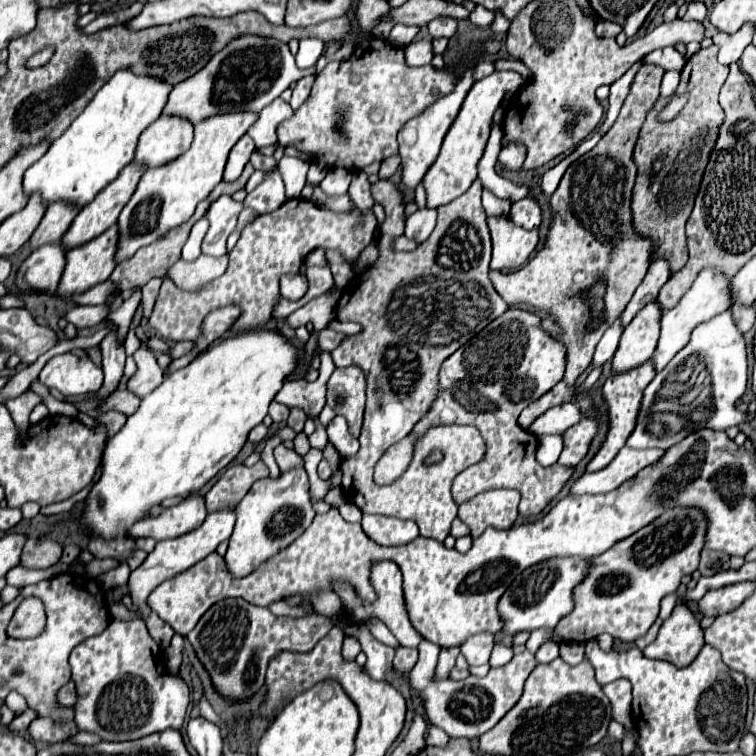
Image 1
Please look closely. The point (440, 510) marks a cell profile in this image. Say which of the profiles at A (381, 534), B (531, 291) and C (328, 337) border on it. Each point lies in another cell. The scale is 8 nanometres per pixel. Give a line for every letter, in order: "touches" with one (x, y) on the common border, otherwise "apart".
A: touches (396, 517)
B: touches (495, 288)
C: touches (339, 343)

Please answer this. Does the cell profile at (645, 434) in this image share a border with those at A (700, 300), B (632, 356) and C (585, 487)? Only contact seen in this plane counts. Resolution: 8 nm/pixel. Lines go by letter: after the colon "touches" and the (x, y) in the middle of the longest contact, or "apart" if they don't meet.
A: touches (690, 337)
B: apart
C: touches (644, 448)

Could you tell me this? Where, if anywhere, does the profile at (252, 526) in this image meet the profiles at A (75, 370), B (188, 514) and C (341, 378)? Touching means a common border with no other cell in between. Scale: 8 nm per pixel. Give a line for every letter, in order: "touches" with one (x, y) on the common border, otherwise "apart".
A: apart
B: apart
C: apart

